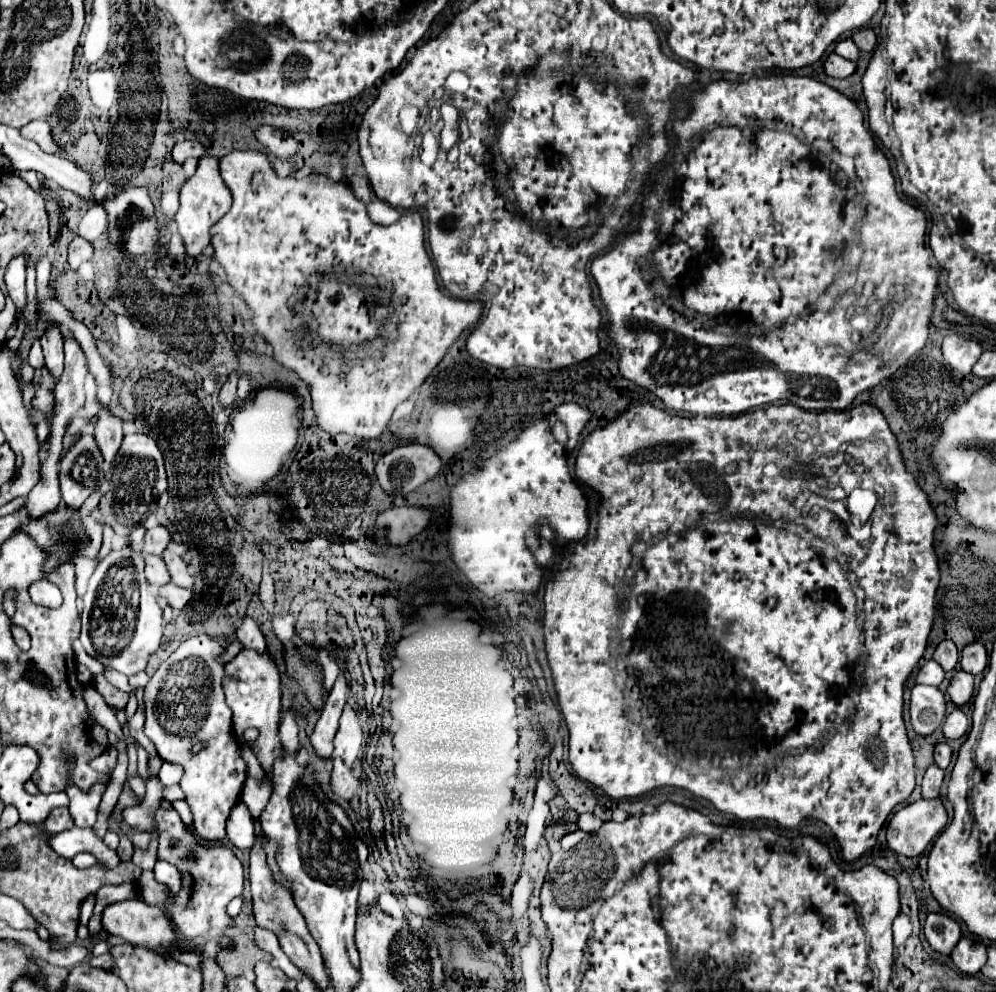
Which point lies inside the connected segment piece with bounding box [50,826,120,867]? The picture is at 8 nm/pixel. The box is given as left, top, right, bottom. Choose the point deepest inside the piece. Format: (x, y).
(68, 843)

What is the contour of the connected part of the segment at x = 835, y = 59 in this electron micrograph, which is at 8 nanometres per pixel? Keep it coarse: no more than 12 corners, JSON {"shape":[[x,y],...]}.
{"shape":[[830,53],[824,71],[844,79],[856,71],[856,63]]}

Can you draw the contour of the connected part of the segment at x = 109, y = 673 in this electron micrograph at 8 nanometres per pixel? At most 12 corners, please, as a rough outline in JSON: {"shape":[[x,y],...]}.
{"shape":[[110,666],[103,672],[108,682],[130,694],[128,677]]}

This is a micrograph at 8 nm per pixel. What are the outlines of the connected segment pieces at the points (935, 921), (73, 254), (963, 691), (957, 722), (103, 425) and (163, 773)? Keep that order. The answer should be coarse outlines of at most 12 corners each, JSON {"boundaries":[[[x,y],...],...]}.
{"boundaries":[[[930,913],[924,935],[932,949],[948,955],[960,925],[946,913]],[[74,237],[68,263],[78,269],[92,257],[94,247],[84,237]],[[956,671],[948,687],[950,699],[964,705],[972,697],[974,677]],[[954,709],[942,731],[948,739],[958,739],[968,731],[968,717]],[[108,409],[98,415],[94,437],[112,463],[124,439],[122,421]],[[164,763],[158,777],[162,785],[176,785],[182,767]]]}

